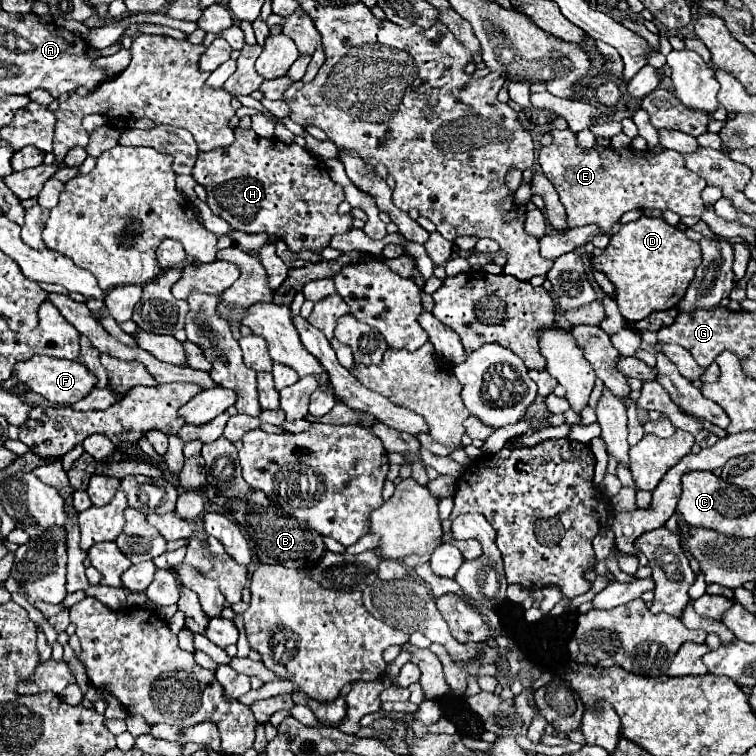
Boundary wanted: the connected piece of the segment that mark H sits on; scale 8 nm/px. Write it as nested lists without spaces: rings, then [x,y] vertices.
[[[235,129],[235,143],[231,147],[215,149],[211,153],[201,151],[191,175],[207,189],[207,205],[217,217],[225,219],[237,231],[275,235],[283,239],[293,253],[303,249],[319,253],[329,245],[333,235],[347,233],[353,227],[351,213],[337,213],[337,207],[345,201],[345,193],[341,185],[331,181],[321,159],[313,157],[295,143],[285,145],[275,137],[263,139],[253,129]]]

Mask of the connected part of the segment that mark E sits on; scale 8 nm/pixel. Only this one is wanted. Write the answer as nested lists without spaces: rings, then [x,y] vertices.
[[[551,129],[549,133],[553,135],[553,141],[551,145],[541,147],[539,167],[557,189],[559,199],[567,211],[569,227],[595,223],[601,227],[601,231],[605,231],[631,209],[669,209],[681,217],[701,217],[701,191],[707,183],[703,177],[687,171],[681,153],[635,151],[633,147],[605,147],[603,151],[583,149],[577,145],[575,133],[569,129]]]

